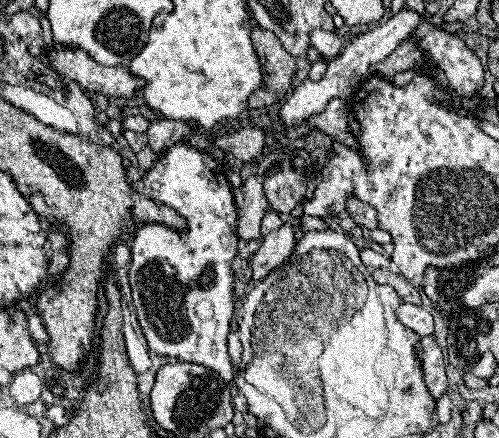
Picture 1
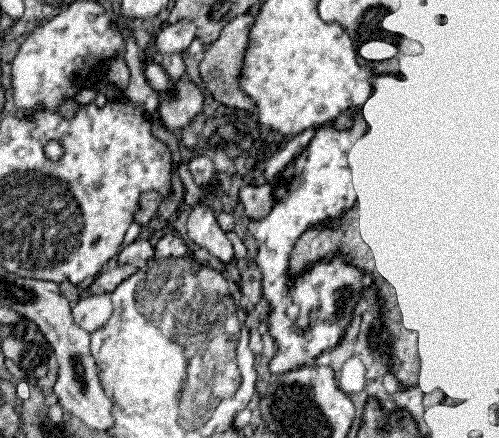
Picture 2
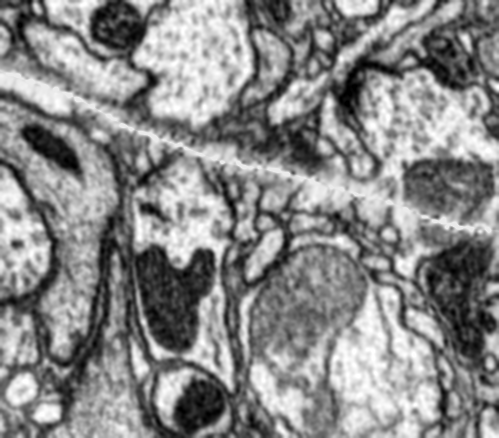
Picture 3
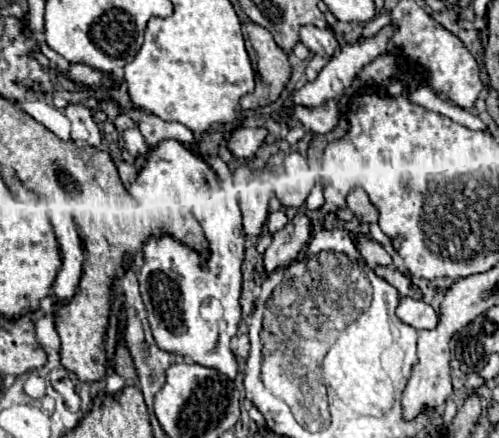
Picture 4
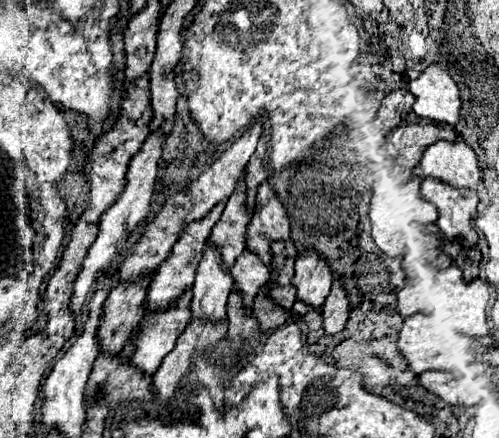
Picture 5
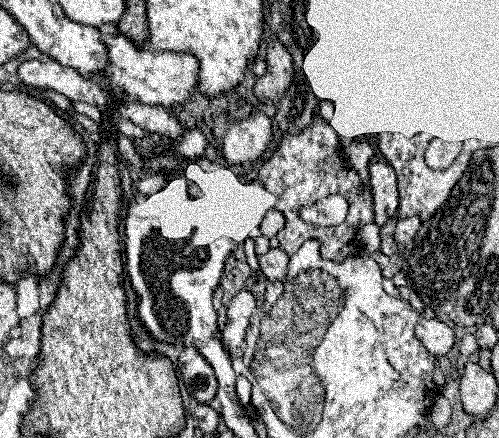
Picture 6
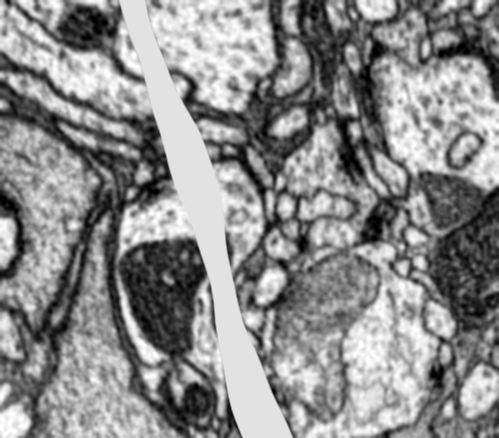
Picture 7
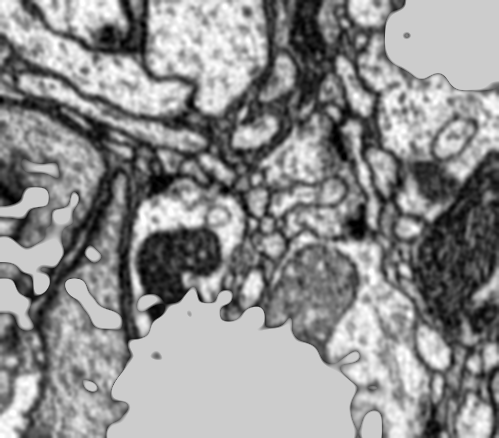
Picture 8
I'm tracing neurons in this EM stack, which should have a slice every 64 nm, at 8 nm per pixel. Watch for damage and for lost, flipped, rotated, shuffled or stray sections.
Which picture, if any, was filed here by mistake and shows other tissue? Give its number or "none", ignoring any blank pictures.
5

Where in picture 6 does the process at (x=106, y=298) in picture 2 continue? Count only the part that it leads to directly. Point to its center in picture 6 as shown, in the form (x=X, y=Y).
(x=437, y=338)

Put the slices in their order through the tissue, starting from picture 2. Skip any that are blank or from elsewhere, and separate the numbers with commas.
2, 4, 1, 3, 7, 8, 6

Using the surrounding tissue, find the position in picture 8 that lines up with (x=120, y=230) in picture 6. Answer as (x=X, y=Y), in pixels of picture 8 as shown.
(x=126, y=230)

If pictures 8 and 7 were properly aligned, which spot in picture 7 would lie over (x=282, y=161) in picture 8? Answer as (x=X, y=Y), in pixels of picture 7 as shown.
(x=305, y=163)

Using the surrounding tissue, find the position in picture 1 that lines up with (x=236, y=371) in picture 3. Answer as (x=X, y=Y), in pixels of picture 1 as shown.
(x=233, y=364)

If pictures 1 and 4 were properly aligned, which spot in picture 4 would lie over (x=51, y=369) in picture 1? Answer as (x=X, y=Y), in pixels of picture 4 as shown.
(x=57, y=368)

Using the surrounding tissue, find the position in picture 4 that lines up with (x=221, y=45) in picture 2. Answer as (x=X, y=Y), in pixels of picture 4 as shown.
(x=271, y=46)

